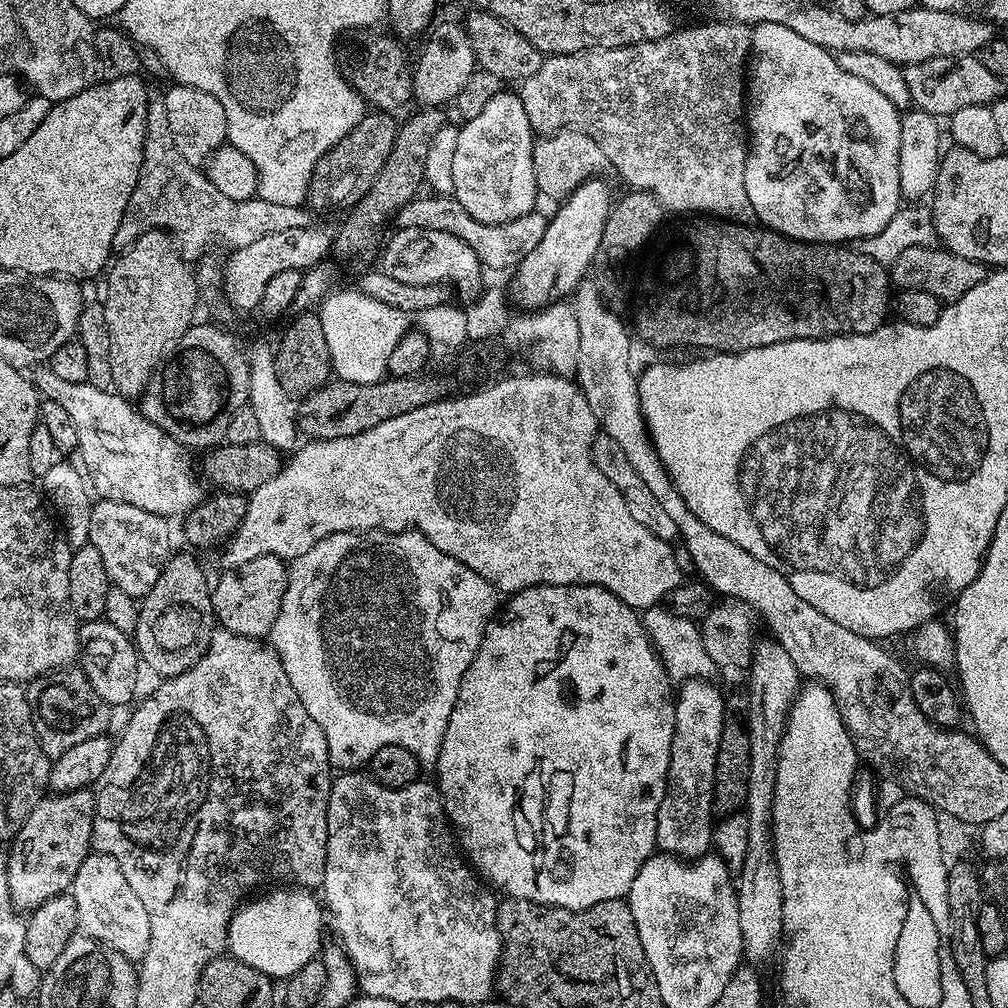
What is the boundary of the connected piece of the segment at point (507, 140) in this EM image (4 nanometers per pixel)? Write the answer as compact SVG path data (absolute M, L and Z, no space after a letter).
M508 90L494 94L494 98L486 102L482 114L478 114L478 118L463 121L459 129L458 150L454 154L454 195L457 202L466 210L466 214L470 214L470 218L478 218L478 222L505 224L533 211L537 207L536 200L538 201L532 157L534 133L519 95Z

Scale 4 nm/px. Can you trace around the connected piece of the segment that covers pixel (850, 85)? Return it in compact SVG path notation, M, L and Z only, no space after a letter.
M766 22L752 28L752 50L750 53L750 75L746 80L746 104L750 111L746 116L746 132L750 137L748 157L744 163L744 181L746 182L746 198L750 198L750 206L754 206L756 220L773 232L780 232L794 240L806 240L814 244L843 245L858 239L866 239L888 227L890 220L902 208L902 197L898 186L898 138L902 138L900 129L901 109L886 98L886 94L878 94L874 86L862 82L862 78L854 78L854 74L846 74L842 70L839 59L828 49L814 46L814 42L806 42L794 30L787 26L778 26L778 22Z

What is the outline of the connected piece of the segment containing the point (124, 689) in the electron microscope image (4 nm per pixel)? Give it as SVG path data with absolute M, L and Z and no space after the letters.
M106 619L86 620L80 624L79 667L86 674L90 686L98 690L98 694L106 703L113 706L133 703L132 695L136 692L136 679L142 673L142 661L133 637L127 632L118 630Z

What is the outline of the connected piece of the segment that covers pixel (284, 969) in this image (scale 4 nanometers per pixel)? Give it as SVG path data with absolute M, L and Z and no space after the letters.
M276 886L268 891L272 890L265 896L249 899L233 912L227 951L231 959L254 966L254 970L272 977L273 981L284 982L317 959L322 948L320 935L324 928L326 932L326 916L321 901L317 897L315 900L307 888Z

